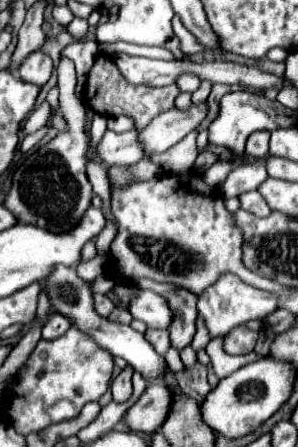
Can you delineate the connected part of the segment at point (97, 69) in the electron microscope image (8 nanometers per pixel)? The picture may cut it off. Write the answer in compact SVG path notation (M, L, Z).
M100 54L96 58L92 70L90 70L88 82L84 86L82 102L88 104L94 112L98 112L102 116L118 116L118 114L132 116L136 120L136 128L144 128L154 116L158 116L162 112L174 108L174 100L176 100L178 94L180 94L180 88L176 84L162 86L162 88L154 88L154 86L132 86L118 72L116 64L110 58L106 58L106 56Z

